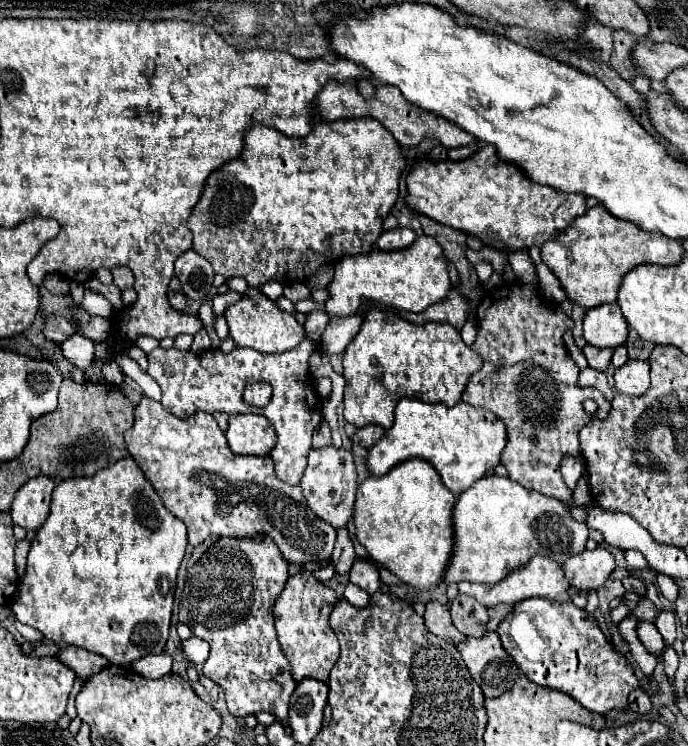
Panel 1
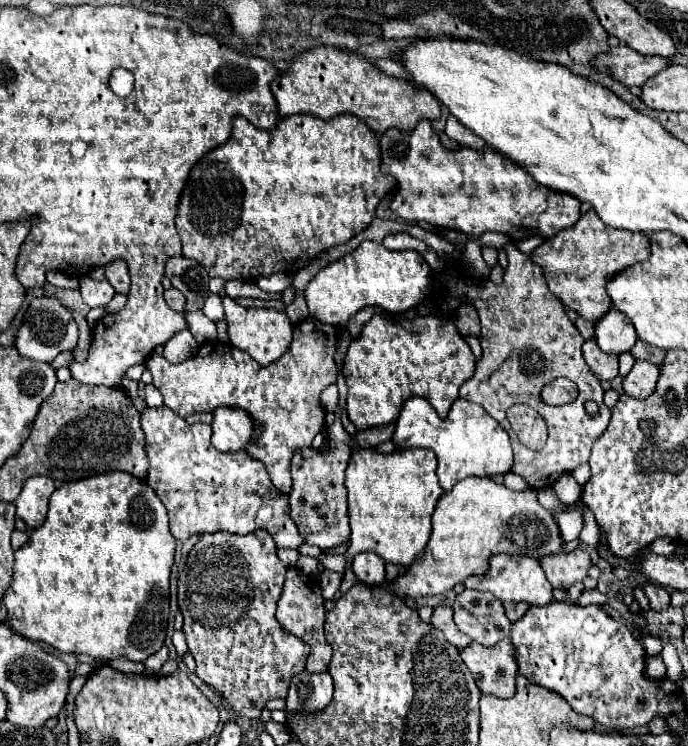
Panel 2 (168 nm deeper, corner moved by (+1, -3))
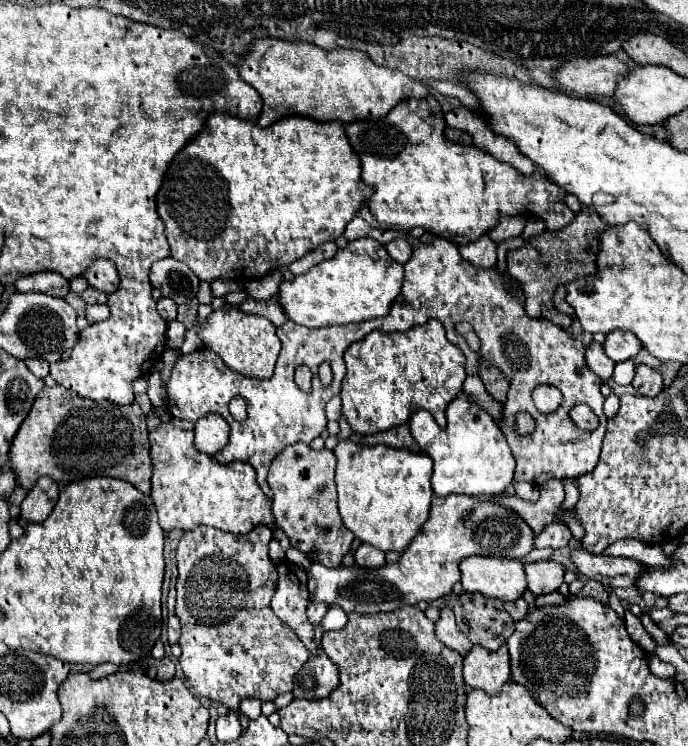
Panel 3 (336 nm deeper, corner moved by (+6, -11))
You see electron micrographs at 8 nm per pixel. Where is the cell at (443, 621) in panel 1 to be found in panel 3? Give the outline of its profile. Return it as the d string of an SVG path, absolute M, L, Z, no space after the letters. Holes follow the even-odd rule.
M449 607L441 609L441 615L439 615L437 623L435 623L435 635L437 635L437 639L439 639L441 643L445 643L447 647L455 649L455 651L457 651L459 655L463 655L463 657L465 657L465 655L469 653L469 649L473 647L471 641L457 629L453 611L451 611Z

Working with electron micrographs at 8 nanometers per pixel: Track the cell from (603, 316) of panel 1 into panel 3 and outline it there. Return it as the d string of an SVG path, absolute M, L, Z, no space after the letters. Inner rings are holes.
M621 329L607 333L605 343L603 343L605 355L613 359L615 363L635 357L639 349L641 349L641 343L635 339L635 335L631 335L629 331L621 331Z

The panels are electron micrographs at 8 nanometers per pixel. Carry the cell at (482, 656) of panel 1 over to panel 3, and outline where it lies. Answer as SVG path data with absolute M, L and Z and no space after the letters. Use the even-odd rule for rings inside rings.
M501 645L497 651L473 647L469 655L463 657L463 679L473 689L479 687L489 695L499 695L503 683L511 679L507 645Z

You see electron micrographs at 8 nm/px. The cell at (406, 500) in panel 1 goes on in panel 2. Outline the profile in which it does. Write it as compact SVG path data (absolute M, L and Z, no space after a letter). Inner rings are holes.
M408 447L394 453L380 453L378 449L354 449L346 467L344 487L348 491L348 511L350 511L350 547L352 553L374 551L384 561L410 567L412 561L424 551L424 545L430 539L430 515L434 513L434 505L444 489L438 485L436 477L436 455L432 449L424 447Z

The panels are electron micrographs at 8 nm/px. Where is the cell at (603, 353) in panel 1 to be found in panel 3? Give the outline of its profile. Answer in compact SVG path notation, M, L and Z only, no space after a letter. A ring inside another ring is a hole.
M591 341L591 345L585 351L585 361L587 367L601 379L601 381L609 381L613 375L613 367L615 363L603 353L603 345L597 341Z

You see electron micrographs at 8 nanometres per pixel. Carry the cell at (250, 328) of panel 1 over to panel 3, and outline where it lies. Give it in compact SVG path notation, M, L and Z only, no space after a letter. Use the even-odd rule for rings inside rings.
M219 309L209 315L207 325L201 329L199 337L211 351L215 351L225 361L229 369L247 377L267 379L273 375L277 357L281 353L281 341L275 331L277 327L261 315L249 315L239 309L231 309L231 311Z

